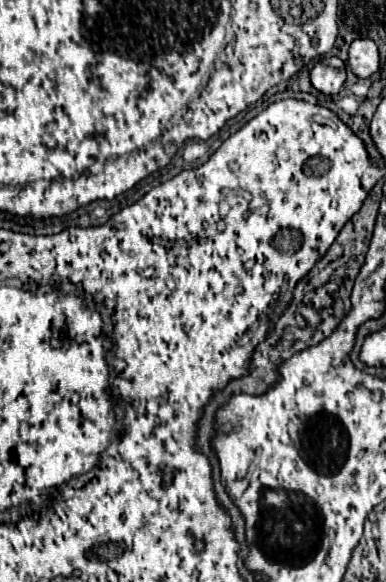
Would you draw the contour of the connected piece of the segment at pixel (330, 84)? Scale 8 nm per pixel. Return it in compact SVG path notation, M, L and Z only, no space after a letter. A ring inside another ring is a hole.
M318 62L310 72L312 86L322 94L332 94L332 96L338 94L344 80L346 80L346 70L344 68L338 70L338 68L332 68L332 66L322 64L322 62Z

